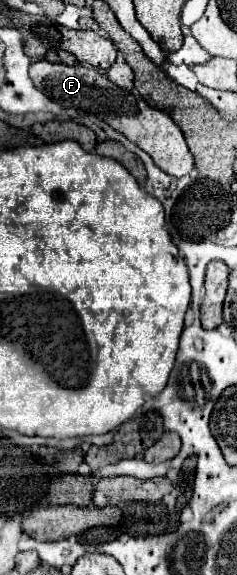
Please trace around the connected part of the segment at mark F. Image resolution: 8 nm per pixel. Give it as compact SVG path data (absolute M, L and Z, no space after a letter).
M39 59L31 63L29 75L35 87L43 91L49 99L59 103L61 107L75 107L93 113L101 121L111 125L115 131L123 133L129 141L133 141L137 147L149 153L151 159L155 159L155 165L165 173L175 177L183 177L191 173L193 155L185 143L179 125L163 111L149 107L145 99L111 83L103 71L85 65L63 65L63 63L49 63L47 59Z

